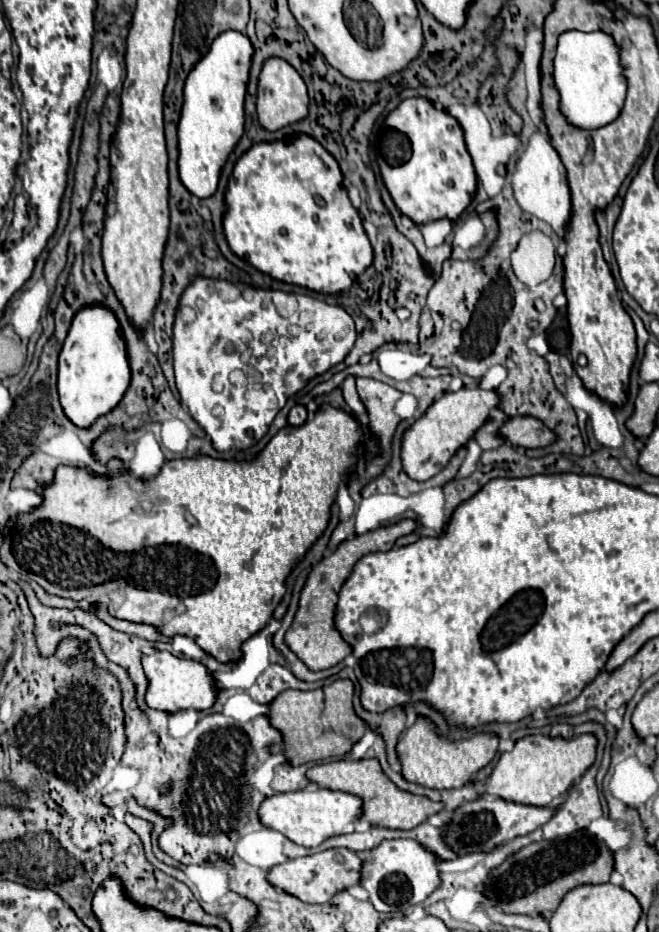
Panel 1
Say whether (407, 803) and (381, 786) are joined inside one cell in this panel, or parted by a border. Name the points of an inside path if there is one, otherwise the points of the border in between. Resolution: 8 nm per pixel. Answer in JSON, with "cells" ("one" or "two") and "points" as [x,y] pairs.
{"cells":"one","points":[[391,794]]}

